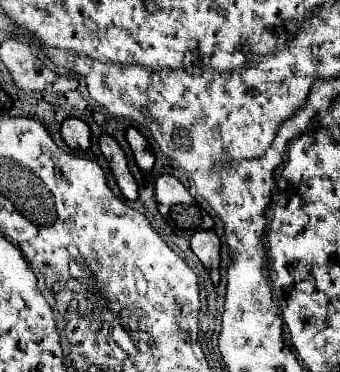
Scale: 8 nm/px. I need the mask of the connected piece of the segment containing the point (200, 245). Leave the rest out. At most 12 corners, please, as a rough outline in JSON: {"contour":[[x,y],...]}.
{"contour":[[195,232],[191,252],[201,260],[213,284],[219,284],[219,238]]}

